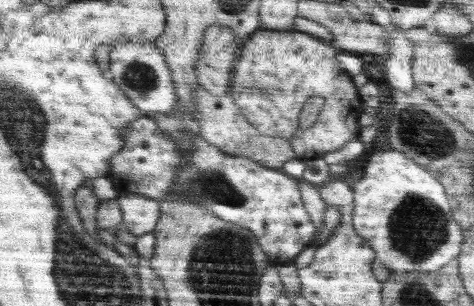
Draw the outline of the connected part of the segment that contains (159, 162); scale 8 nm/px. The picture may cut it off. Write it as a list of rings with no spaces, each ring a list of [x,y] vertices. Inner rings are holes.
[[[144,114],[141,119],[132,121],[130,127],[124,129],[124,140],[125,147],[122,153],[112,159],[113,170],[108,177],[119,190],[120,196],[137,193],[137,195],[157,199],[159,202],[169,201],[171,197],[187,197],[195,201],[197,207],[209,209],[215,215],[225,218],[225,221],[233,222],[251,231],[261,249],[278,267],[291,263],[295,256],[299,256],[301,251],[312,244],[317,227],[304,205],[299,189],[299,179],[285,174],[281,169],[275,170],[261,166],[251,157],[232,157],[216,145],[211,145],[199,132],[198,135],[190,135],[190,140],[194,141],[194,149],[192,149],[194,153],[192,153],[192,159],[186,161],[184,155],[180,153],[180,145],[176,139],[164,131],[157,116],[151,114]]]

